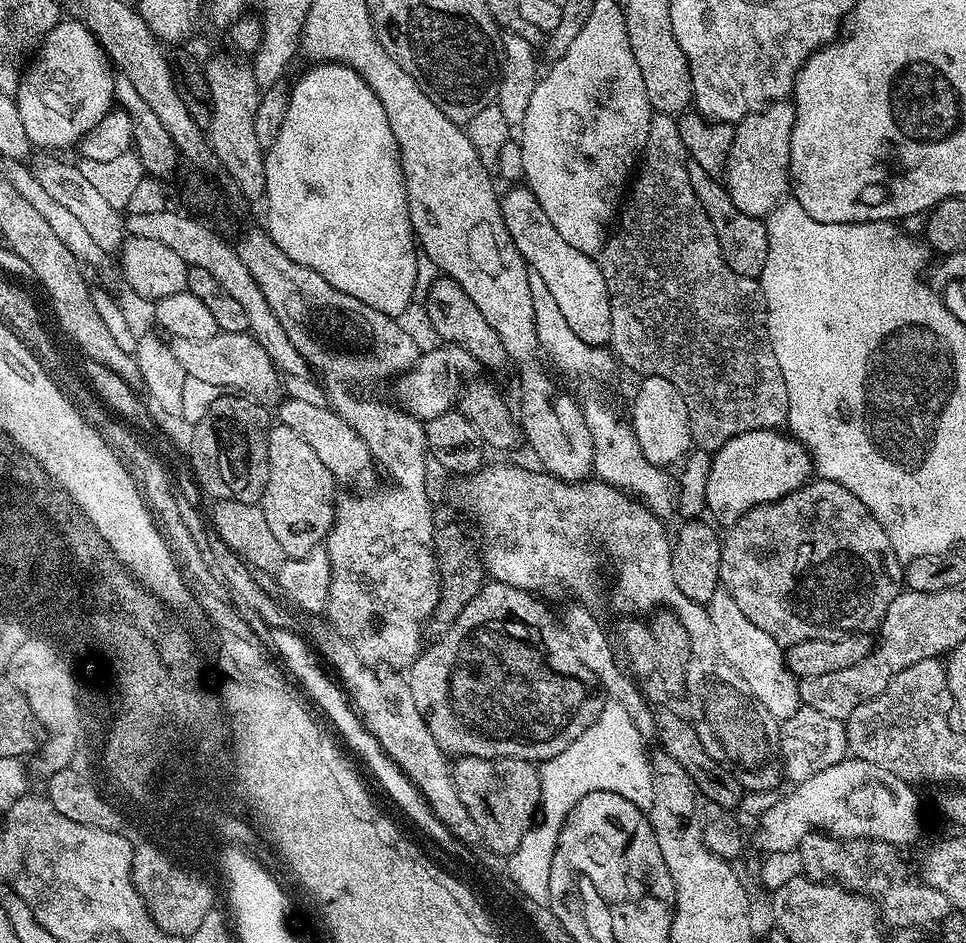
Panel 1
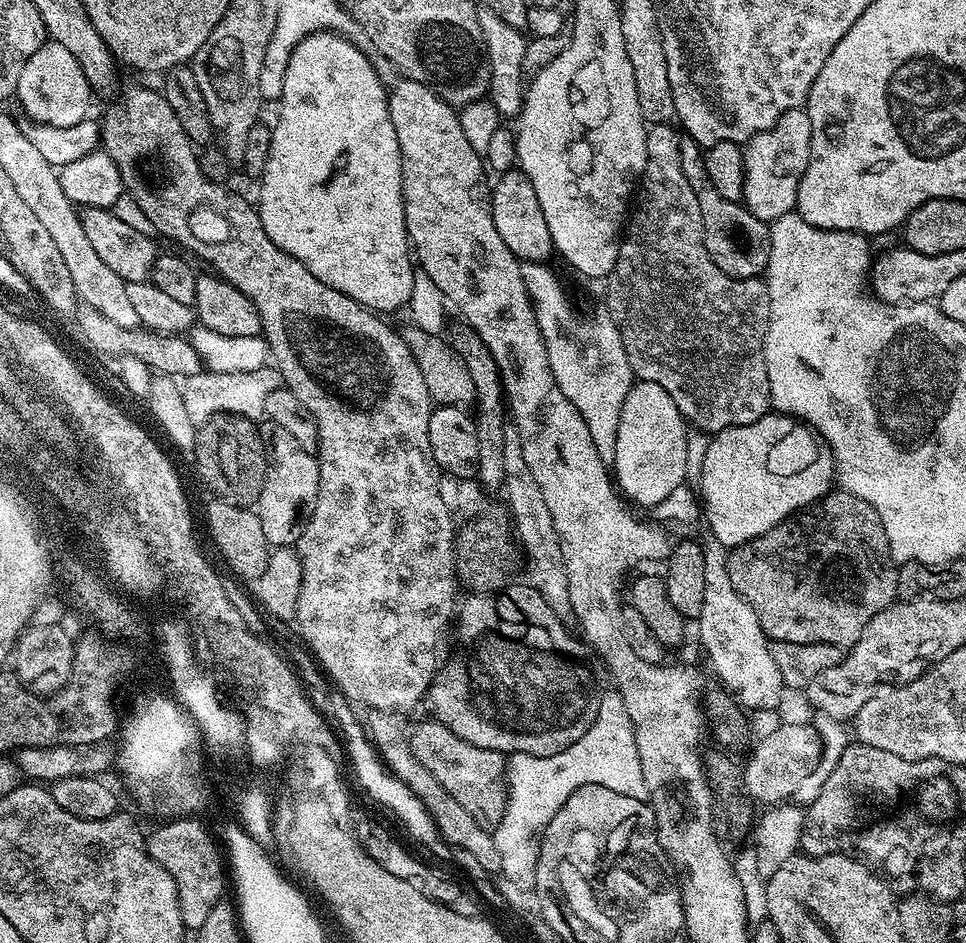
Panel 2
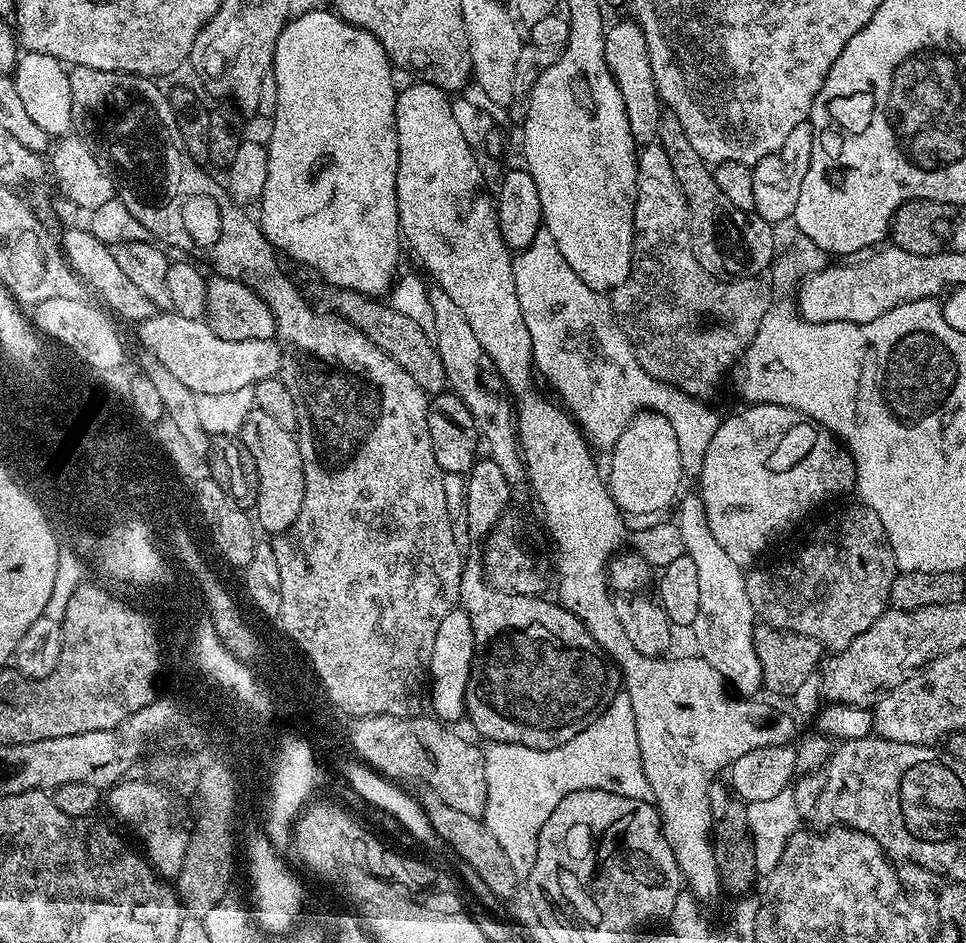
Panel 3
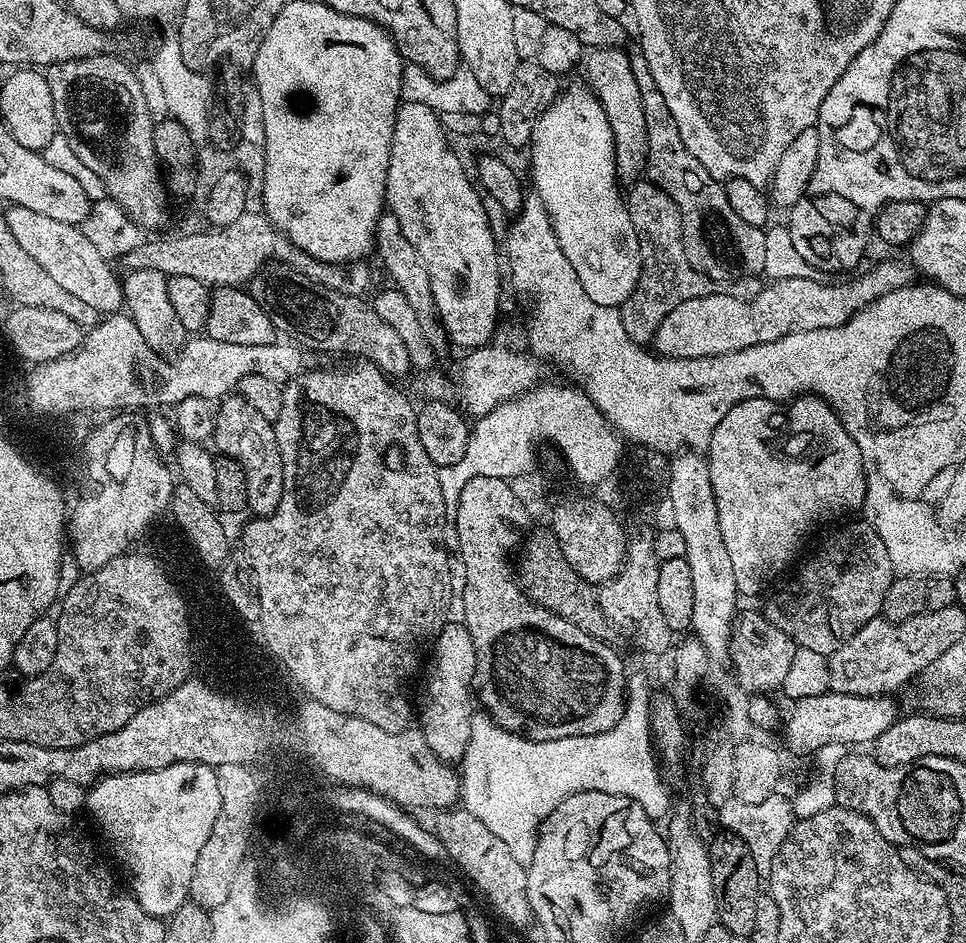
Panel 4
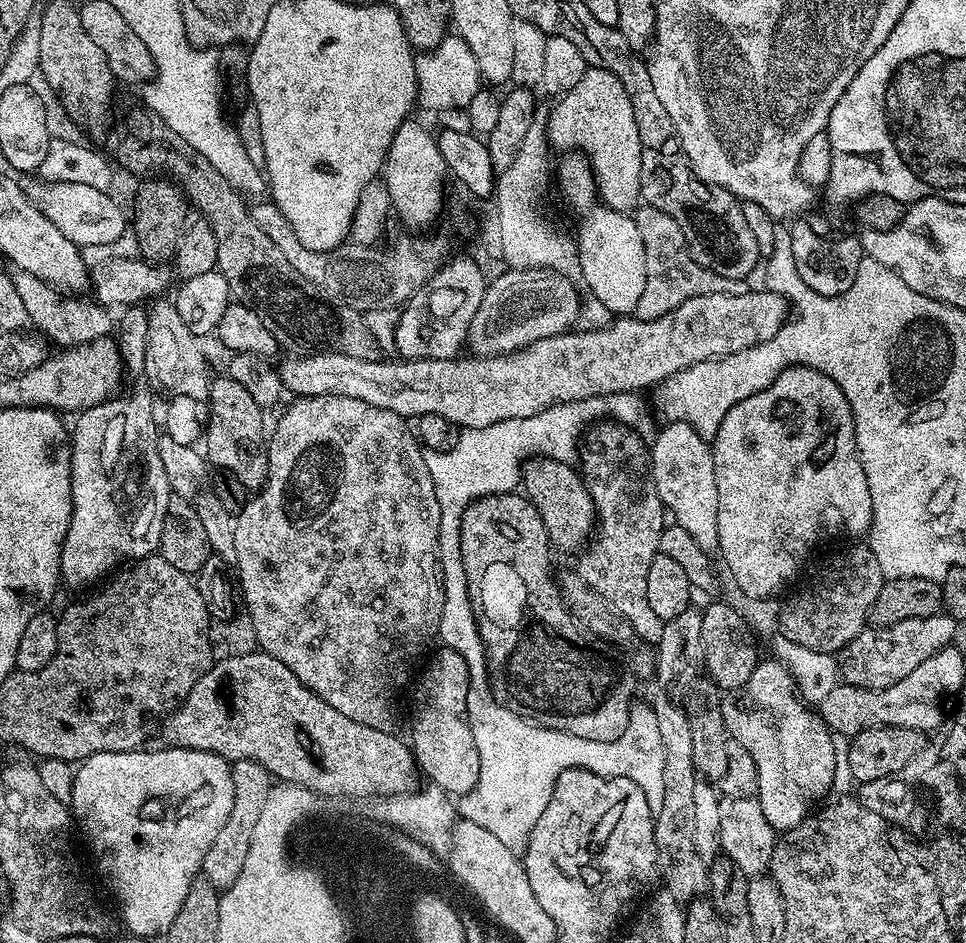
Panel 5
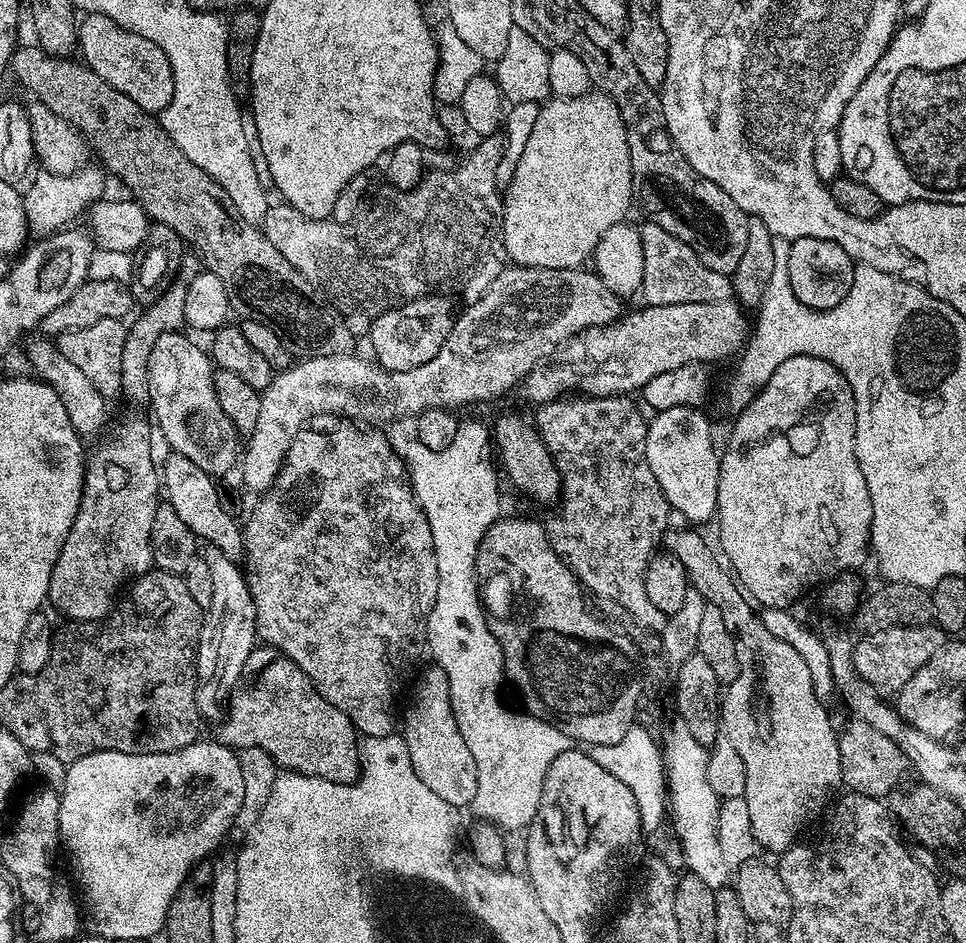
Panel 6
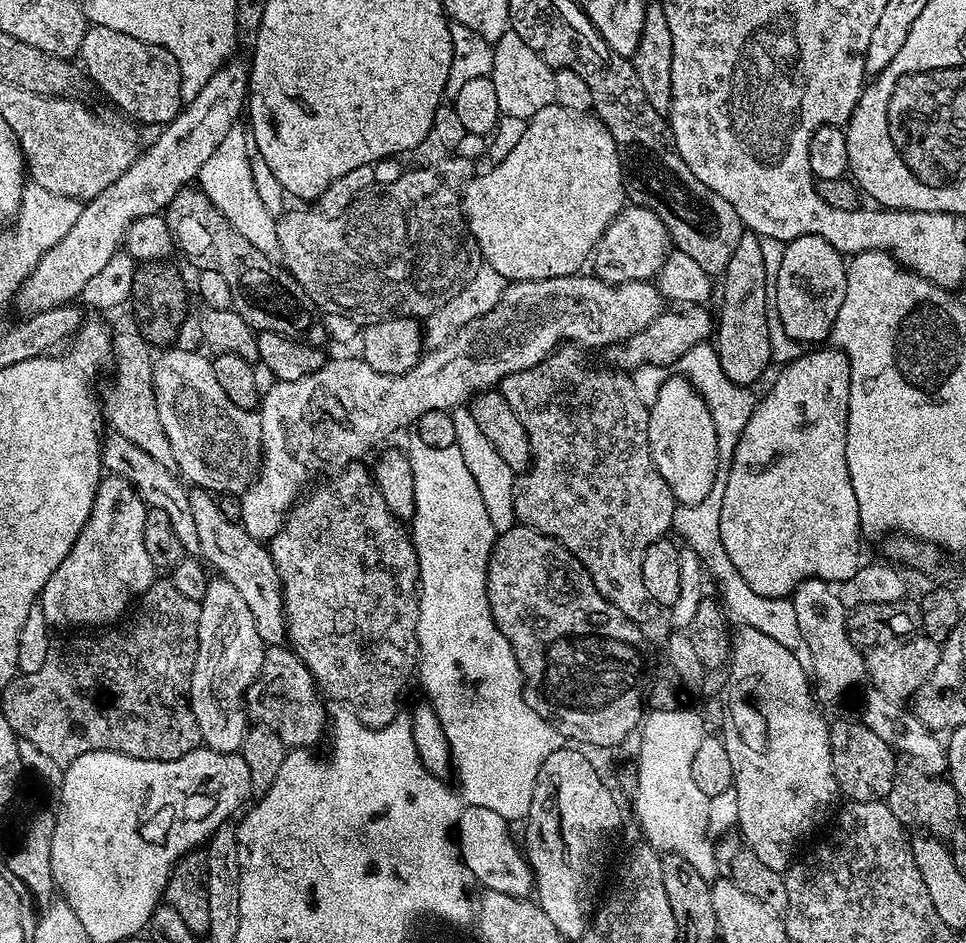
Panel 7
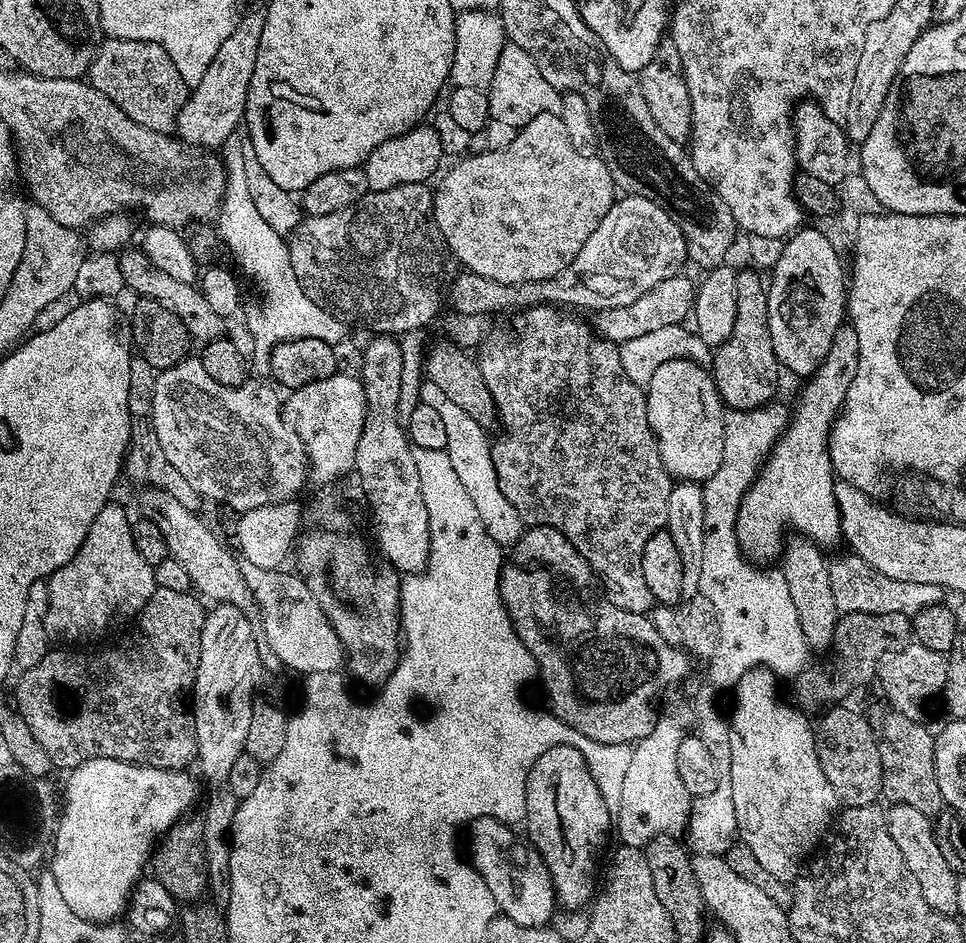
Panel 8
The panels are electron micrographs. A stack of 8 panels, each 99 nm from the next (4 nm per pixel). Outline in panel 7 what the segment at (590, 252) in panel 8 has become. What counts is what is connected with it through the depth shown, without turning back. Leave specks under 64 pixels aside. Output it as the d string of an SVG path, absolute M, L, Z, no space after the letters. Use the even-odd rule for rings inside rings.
M628 206L614 217L600 241L596 243L590 268L596 279L606 284L619 286L639 280L651 281L660 275L660 268L669 251L668 231L658 214L639 206Z

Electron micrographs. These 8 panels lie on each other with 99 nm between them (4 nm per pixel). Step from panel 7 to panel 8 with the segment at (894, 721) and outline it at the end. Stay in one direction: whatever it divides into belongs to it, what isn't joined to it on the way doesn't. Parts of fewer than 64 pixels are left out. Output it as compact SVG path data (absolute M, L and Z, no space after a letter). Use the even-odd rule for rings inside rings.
M792 534L782 544L782 571L786 578L786 586L790 589L790 598L794 602L794 610L798 610L798 626L802 626L805 645L809 649L827 649L832 642L834 626L838 613L834 606L837 589L832 589L833 576L828 572L829 561L824 560L821 547L806 536Z

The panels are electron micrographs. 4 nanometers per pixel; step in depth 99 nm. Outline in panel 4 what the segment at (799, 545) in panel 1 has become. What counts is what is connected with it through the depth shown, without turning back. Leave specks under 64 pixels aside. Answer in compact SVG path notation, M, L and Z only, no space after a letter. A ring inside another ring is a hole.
M867 522L848 524L841 532L828 536L820 548L820 556L812 560L812 572L804 572L797 580L792 580L781 592L776 592L762 605L764 616L785 632L800 648L814 650L814 654L829 657L836 652L844 641L848 640L866 622L880 616L880 607L886 598L886 590L890 590L894 573L890 554L886 554L886 545L882 538Z

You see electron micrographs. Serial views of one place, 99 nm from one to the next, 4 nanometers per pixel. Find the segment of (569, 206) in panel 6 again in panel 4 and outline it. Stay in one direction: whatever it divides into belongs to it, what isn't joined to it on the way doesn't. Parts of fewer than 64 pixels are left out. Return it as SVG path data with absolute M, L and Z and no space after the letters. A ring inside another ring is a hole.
M593 48L587 53L582 69L588 75L587 87L592 89L606 110L616 147L616 175L621 181L635 182L645 175L648 166L646 142L646 110L642 110L642 93L634 78L632 56L620 48Z

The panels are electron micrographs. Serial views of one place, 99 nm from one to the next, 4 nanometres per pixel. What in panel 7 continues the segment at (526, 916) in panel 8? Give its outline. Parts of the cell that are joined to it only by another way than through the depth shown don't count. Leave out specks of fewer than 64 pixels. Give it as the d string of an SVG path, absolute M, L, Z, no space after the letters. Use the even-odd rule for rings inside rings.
M469 803L468 809L459 813L454 829L458 841L460 858L464 867L485 889L491 892L501 892L511 896L527 897L534 888L532 868L528 857L522 851L521 845L512 841L509 821L500 817L492 810Z

